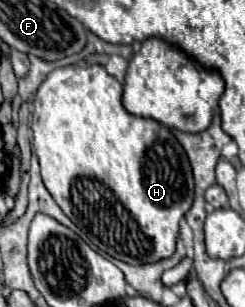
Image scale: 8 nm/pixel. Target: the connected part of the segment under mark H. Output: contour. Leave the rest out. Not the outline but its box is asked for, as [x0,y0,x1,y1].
[30,65,194,265]

